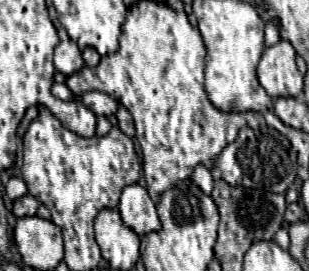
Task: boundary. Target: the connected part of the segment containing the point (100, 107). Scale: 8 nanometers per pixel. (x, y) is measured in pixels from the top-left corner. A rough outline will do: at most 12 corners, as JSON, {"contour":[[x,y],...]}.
{"contour":[[101,91],[81,95],[81,103],[95,115],[111,117],[117,101]]}

